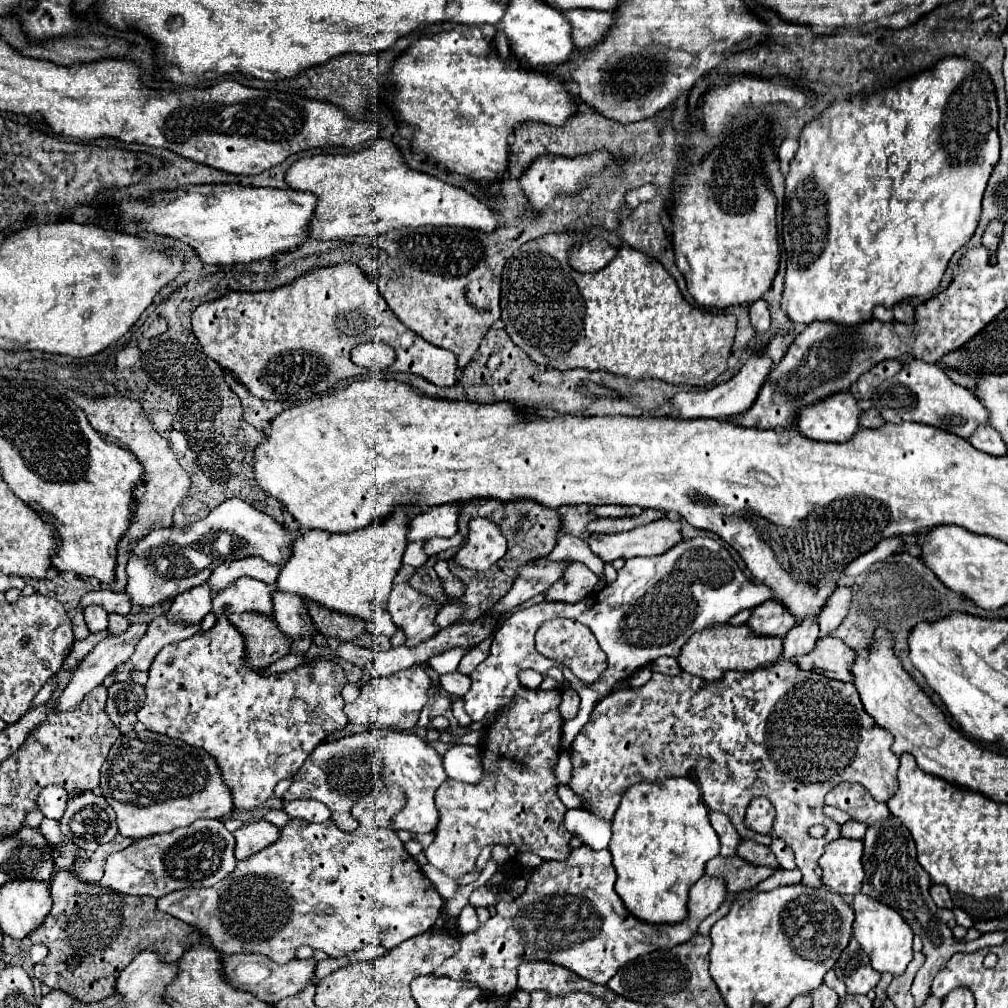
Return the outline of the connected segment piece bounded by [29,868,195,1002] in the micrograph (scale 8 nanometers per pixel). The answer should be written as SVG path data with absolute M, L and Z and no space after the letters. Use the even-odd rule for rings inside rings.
M57 870L53 882L51 882L51 898L53 908L43 920L43 924L29 934L29 940L33 944L45 944L49 948L47 958L41 964L35 964L33 972L39 982L49 986L51 990L63 990L69 992L83 1002L99 1002L113 994L115 978L121 974L121 970L144 950L159 949L155 944L164 944L166 959L179 960L184 951L191 944L191 934L195 934L195 928L157 910L157 900L153 896L125 896L117 894L113 890L101 890L99 884L85 884L79 880L79 876L69 870ZM69 958L79 958L81 964L75 968L69 968L65 962Z

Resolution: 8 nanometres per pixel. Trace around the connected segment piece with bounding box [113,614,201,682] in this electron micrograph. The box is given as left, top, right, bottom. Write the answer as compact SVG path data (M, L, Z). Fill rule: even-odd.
M159 614L151 624L147 634L139 640L133 656L121 664L113 674L117 682L129 682L131 680L131 672L133 670L149 670L153 658L157 656L157 652L167 646L167 644L175 644L181 642L185 638L191 638L193 634L197 634L201 630L201 624L195 626L181 626L179 622L169 622L165 618L165 614Z

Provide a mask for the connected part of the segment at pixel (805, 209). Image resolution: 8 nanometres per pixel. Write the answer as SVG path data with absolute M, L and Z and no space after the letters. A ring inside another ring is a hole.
M947 56L947 58L941 58L939 62L935 62L929 70L923 70L919 72L917 76L913 78L907 78L903 82L897 82L885 90L879 90L875 94L869 94L869 96L853 96L849 100L833 100L823 114L819 114L817 118L813 118L811 122L805 124L803 132L801 132L801 138L799 138L799 150L795 152L795 158L791 160L789 164L789 174L785 178L785 214L783 214L783 246L785 246L785 252L789 254L787 258L787 276L785 276L785 290L783 290L783 298L781 298L781 304L787 312L787 316L795 322L795 324L811 324L815 320L819 322L837 322L837 324L845 324L845 326L853 326L853 324L859 324L859 322L865 322L871 318L871 310L873 306L881 304L885 308L893 308L895 304L899 304L901 300L905 298L911 298L911 296L919 296L919 298L929 298L937 292L939 288L939 282L941 282L941 276L947 268L947 262L951 260L951 256L961 250L965 246L965 242L973 236L975 228L977 228L977 222L979 222L979 214L981 214L981 198L983 198L983 192L985 192L985 186L989 182L989 176L999 160L999 136L997 136L997 120L999 120L999 106L997 106L997 96L995 96L995 86L989 78L989 74L985 72L985 68L981 68L977 62L969 60L969 58L959 58L959 56Z

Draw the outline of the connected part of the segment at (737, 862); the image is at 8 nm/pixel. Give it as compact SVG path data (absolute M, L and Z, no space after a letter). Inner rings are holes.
M715 856L713 860L707 862L707 874L723 878L725 884L727 884L727 890L731 894L735 894L739 890L753 888L759 882L767 880L769 876L773 876L775 872L777 872L777 868L753 866L753 864L745 862L745 860L741 860L739 856L733 856L733 858Z

